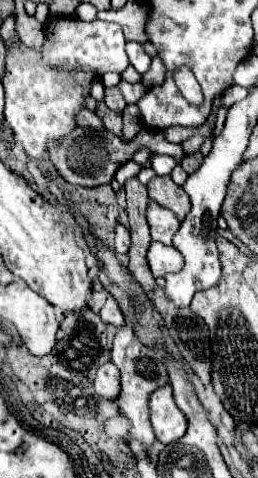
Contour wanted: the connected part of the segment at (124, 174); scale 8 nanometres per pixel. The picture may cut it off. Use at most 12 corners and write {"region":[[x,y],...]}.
{"region":[[133,160],[117,170],[115,180],[123,186],[125,180],[137,176],[141,166]]}

